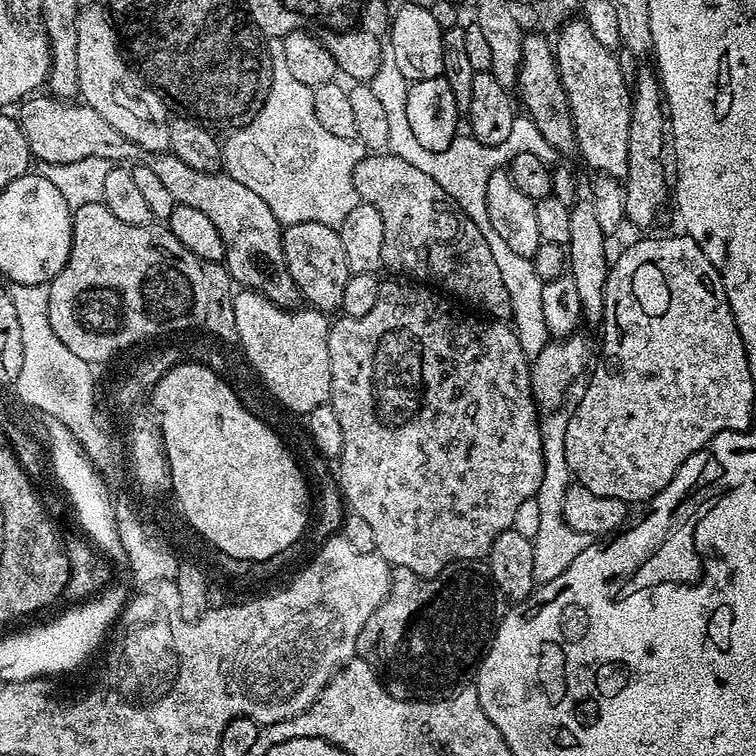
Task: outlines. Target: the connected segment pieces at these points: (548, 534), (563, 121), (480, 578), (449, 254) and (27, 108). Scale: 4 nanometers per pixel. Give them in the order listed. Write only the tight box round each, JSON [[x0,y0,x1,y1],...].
[[531,410,590,586],[518,35,576,154],[356,562,502,700],[352,154,512,317],[19,94,137,165]]

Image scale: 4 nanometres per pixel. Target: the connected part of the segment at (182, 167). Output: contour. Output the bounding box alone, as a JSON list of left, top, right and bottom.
[150,154,302,309]

